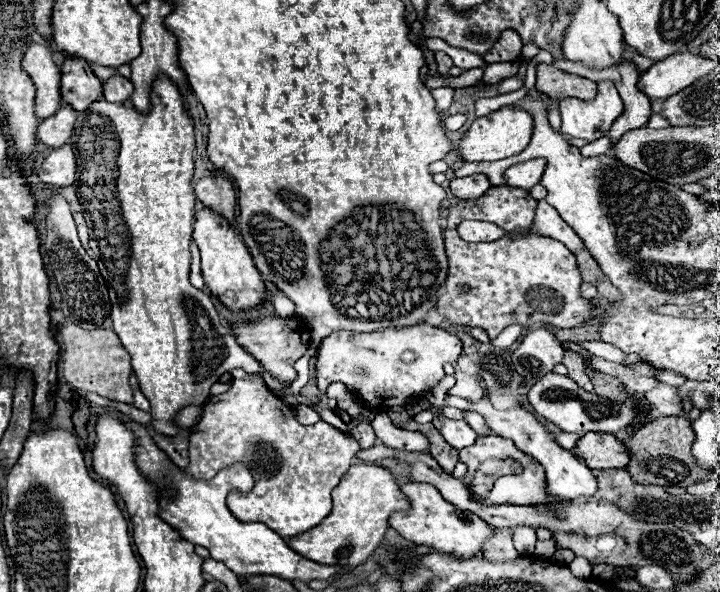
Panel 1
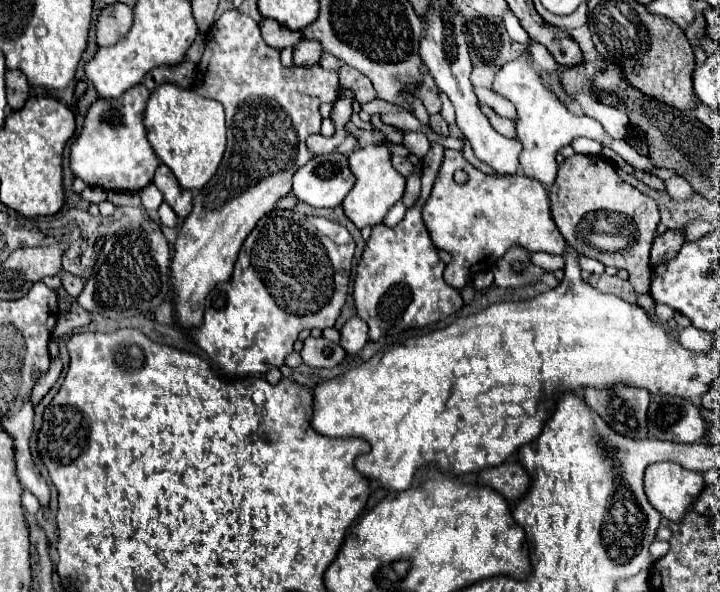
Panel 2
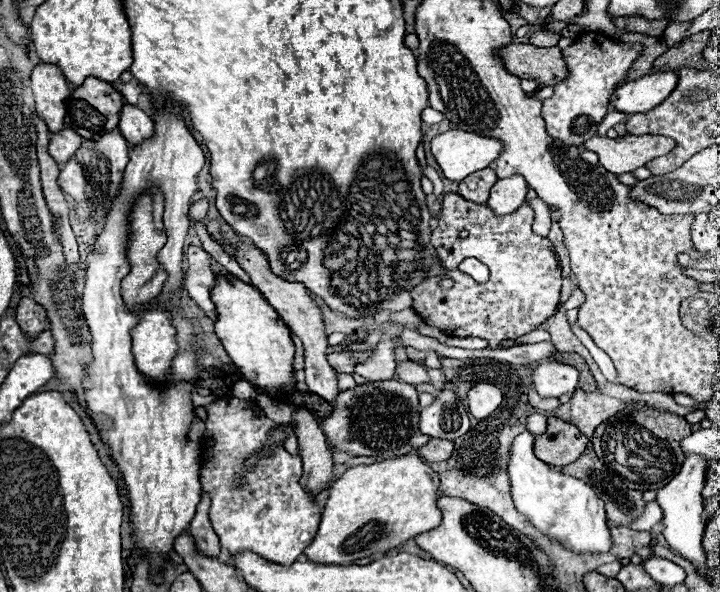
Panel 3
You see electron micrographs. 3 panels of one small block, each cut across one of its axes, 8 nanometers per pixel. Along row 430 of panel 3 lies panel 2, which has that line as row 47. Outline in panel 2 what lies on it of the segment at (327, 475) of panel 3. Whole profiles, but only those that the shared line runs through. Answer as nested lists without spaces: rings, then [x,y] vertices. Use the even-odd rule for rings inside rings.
[[[300,40],[294,48],[294,64],[296,66],[314,66],[322,56],[322,44],[316,40]]]

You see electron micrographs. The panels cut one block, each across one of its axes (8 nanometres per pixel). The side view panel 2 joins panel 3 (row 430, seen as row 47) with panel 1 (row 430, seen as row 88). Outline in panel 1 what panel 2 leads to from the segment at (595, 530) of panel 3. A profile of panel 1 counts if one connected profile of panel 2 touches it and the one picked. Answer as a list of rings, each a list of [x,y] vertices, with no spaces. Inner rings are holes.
[[[486,394],[478,402],[470,402],[470,400],[464,400],[464,398],[448,398],[448,400],[444,400],[444,406],[454,406],[454,408],[460,408],[460,410],[472,410],[472,412],[482,414],[486,418],[488,426],[494,430],[494,434],[498,434],[502,438],[514,440],[518,450],[534,456],[546,470],[548,492],[552,496],[558,496],[558,498],[564,498],[564,500],[574,500],[578,496],[594,496],[594,492],[596,492],[596,478],[594,478],[592,470],[582,460],[578,460],[570,450],[558,446],[554,436],[546,430],[546,426],[540,424],[534,418],[534,414],[530,414],[528,410],[524,410],[524,408],[496,410]]]

